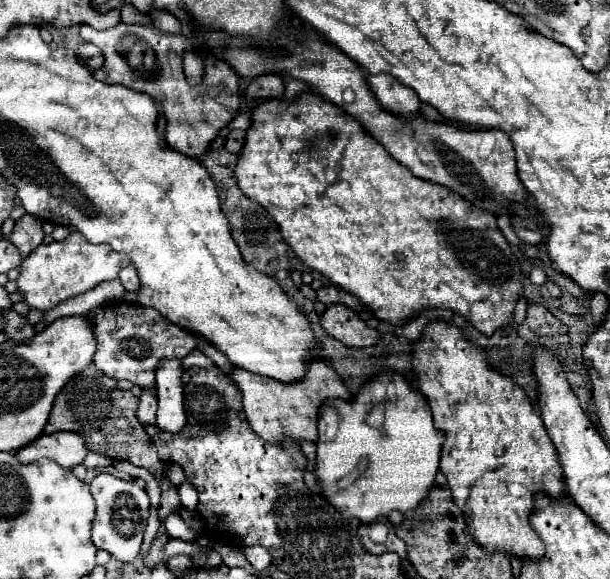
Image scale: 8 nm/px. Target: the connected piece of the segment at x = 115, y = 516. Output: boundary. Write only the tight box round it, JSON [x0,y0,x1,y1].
[91,473,151,563]

